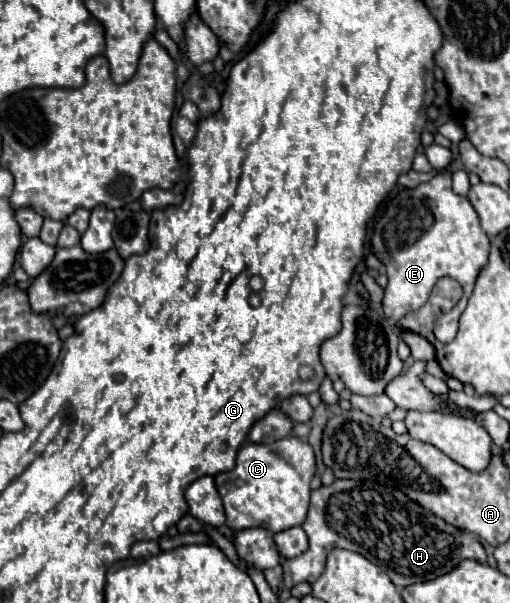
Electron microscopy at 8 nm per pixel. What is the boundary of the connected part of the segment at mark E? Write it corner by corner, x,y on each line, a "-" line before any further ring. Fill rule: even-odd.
441,172
417,188
399,190
375,224
371,248
387,270
389,284
385,288
383,312
393,326
403,314
419,310
427,302
431,288
439,278
451,276
461,282
463,298
453,306
453,310
437,320
437,340
451,342
473,292
475,278
489,256
489,236
481,230
479,216
471,202
451,190
451,176

